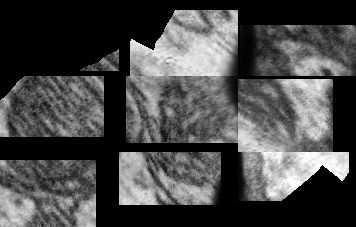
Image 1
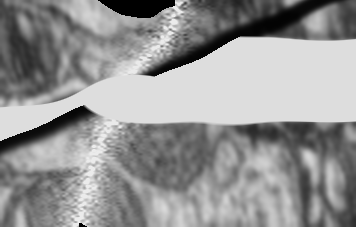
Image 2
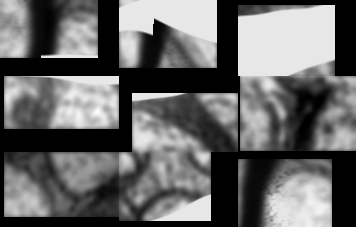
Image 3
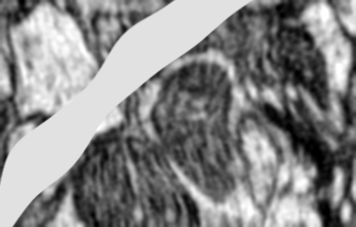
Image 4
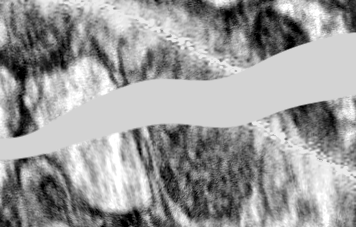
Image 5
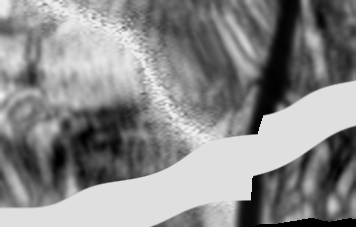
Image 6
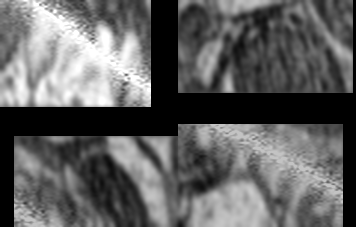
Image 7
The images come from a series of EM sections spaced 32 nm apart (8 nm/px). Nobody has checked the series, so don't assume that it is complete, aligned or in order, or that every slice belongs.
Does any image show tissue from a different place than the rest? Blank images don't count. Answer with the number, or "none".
3

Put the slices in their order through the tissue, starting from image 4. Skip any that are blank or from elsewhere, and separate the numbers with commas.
4, 6, 7, 2, 5, 1

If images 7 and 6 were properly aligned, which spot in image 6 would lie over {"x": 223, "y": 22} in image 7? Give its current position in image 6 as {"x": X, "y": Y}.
{"x": 61, "y": 112}

